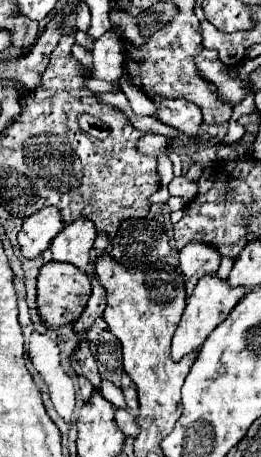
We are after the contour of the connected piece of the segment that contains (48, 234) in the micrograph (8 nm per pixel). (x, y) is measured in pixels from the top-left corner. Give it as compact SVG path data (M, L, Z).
M53 206L43 208L37 214L29 216L23 222L23 228L19 232L19 246L21 246L23 258L33 260L41 256L61 230L63 230L63 222L61 222L59 210Z

